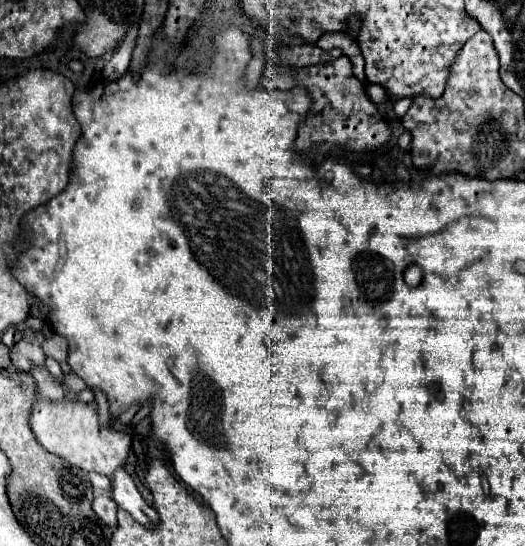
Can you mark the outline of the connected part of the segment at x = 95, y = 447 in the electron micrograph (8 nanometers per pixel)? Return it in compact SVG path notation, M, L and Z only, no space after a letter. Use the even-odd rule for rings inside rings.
M35 399L31 413L31 429L37 441L51 453L69 459L71 465L81 467L83 471L95 471L113 479L115 471L125 465L125 459L131 449L131 437L113 429L103 429L97 419L97 409L81 403L63 399L59 403L49 403Z

